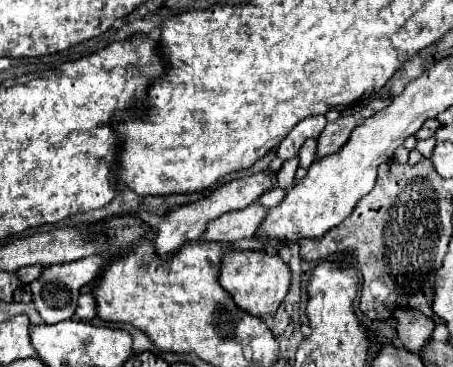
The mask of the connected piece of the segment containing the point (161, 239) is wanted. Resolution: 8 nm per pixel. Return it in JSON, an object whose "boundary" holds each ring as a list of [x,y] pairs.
{"boundary":[[[269,172],[251,174],[251,176],[243,176],[243,178],[231,180],[231,182],[227,182],[227,184],[221,184],[221,186],[219,186],[215,192],[211,192],[207,198],[197,200],[197,202],[191,202],[191,204],[185,204],[185,206],[179,206],[179,208],[173,208],[173,210],[171,210],[169,214],[165,214],[165,216],[157,216],[157,214],[147,212],[147,210],[137,212],[137,216],[139,216],[143,222],[159,228],[153,246],[155,246],[155,252],[157,252],[163,260],[165,260],[165,258],[169,260],[171,254],[175,254],[177,250],[181,250],[185,244],[189,244],[189,242],[193,242],[193,240],[199,240],[199,238],[203,236],[203,232],[205,232],[207,222],[219,218],[219,216],[225,214],[225,212],[241,210],[241,208],[249,206],[251,202],[259,200],[261,194],[265,194],[267,190],[271,190],[275,184],[277,184],[275,174],[269,174]]]}

